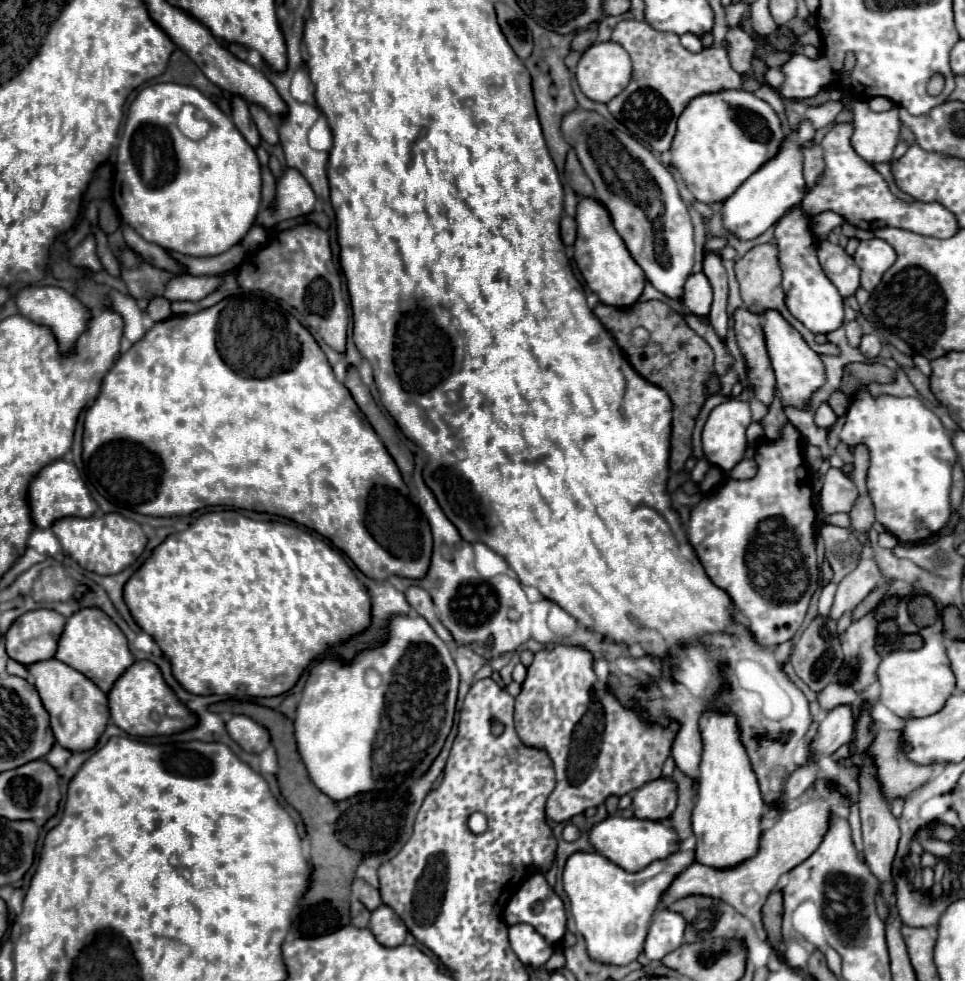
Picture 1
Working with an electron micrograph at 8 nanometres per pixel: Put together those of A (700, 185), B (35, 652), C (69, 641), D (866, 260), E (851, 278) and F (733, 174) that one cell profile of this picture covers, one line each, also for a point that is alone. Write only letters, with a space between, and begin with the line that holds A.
A F
B
C
D
E

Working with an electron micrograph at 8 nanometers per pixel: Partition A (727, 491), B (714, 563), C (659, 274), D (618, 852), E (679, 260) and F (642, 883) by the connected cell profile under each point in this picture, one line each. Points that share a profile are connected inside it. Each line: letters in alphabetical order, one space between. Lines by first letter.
A B
C E
D
F

